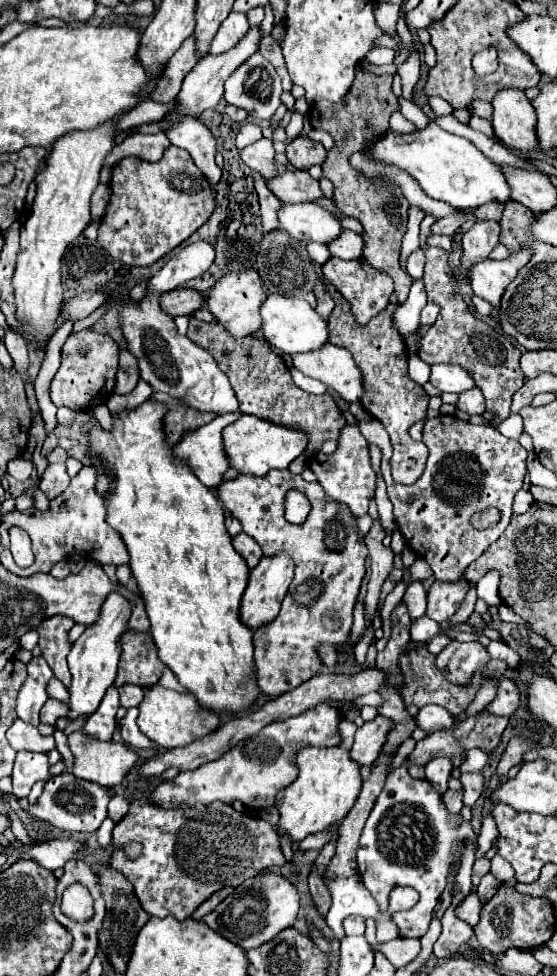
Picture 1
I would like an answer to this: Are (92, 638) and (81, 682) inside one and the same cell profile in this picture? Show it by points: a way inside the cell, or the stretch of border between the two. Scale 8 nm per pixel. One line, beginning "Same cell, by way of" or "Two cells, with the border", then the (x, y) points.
Same cell, by way of (84, 672)

